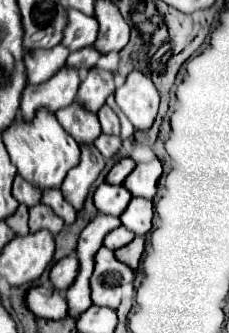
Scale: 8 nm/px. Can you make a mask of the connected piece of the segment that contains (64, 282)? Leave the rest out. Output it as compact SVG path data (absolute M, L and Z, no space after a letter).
M73 254L55 262L49 272L49 280L53 288L61 292L65 292L65 288L73 282L73 276L77 276L77 258Z

